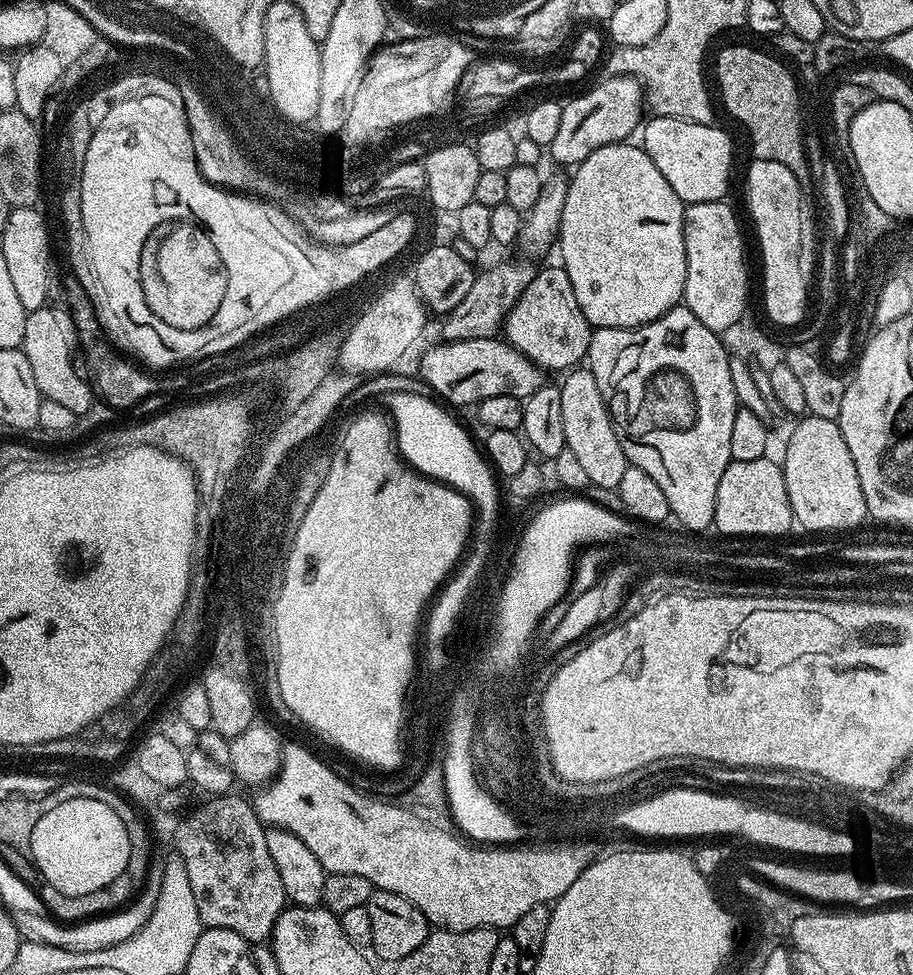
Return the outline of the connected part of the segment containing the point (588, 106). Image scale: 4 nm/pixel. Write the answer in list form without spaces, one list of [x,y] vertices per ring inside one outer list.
[[[632,76],[606,77],[588,92],[568,101],[563,105],[561,124],[558,126],[554,140],[548,145],[554,161],[566,164],[569,168],[581,164],[596,149],[612,143],[623,143],[635,129],[639,129],[644,111],[644,89],[640,81]]]

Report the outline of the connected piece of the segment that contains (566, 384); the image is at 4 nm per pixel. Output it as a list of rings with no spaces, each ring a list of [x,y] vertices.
[[[586,366],[571,369],[564,378],[565,380],[559,381],[558,384],[562,394],[562,422],[566,429],[564,446],[570,450],[570,454],[577,456],[578,463],[584,468],[586,478],[593,489],[619,489],[622,474],[626,474],[630,465],[618,442],[618,434],[614,434],[608,407],[602,398],[602,390],[598,390],[598,382],[594,382],[594,374]]]

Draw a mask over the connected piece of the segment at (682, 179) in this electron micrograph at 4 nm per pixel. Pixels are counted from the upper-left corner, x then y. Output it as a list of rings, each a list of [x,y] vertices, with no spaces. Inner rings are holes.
[[[652,116],[649,121],[649,124],[645,123],[642,128],[642,133],[644,132],[642,147],[646,155],[654,162],[654,166],[662,170],[662,178],[670,182],[674,194],[678,194],[678,198],[683,200],[685,205],[724,200],[728,192],[728,179],[732,176],[731,138],[722,129],[716,128],[715,123],[695,124],[689,120],[665,116]]]

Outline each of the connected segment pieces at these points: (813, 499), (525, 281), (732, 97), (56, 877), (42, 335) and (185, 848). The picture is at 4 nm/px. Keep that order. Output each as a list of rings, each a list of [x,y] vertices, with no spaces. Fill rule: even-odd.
[[[808,414],[793,424],[788,436],[792,444],[784,448],[782,467],[795,523],[812,532],[844,532],[858,527],[866,520],[868,507],[839,423]]]
[[[519,259],[492,264],[485,272],[477,271],[466,298],[462,298],[462,302],[458,302],[458,306],[454,306],[454,310],[450,310],[443,317],[444,325],[441,326],[440,332],[445,341],[495,337],[501,331],[505,318],[518,302],[518,298],[522,298],[526,286],[530,286],[537,273],[537,269],[532,268],[531,259]]]
[[[728,44],[716,56],[716,80],[720,83],[720,96],[724,99],[724,108],[745,128],[748,140],[756,142],[757,160],[784,161],[789,168],[799,173],[800,179],[807,181],[804,169],[804,159],[801,155],[800,144],[797,143],[796,127],[796,99],[795,95],[800,88],[792,77],[792,72],[780,60],[775,60],[768,52],[760,48],[751,48],[748,44]]]
[[[74,798],[38,818],[33,830],[30,859],[38,869],[43,883],[54,886],[62,894],[81,896],[94,894],[94,890],[102,890],[107,884],[114,882],[114,878],[118,878],[118,874],[128,868],[130,852],[130,838],[127,837],[126,826],[122,824],[109,801],[99,798]]]
[[[45,306],[29,312],[22,347],[30,362],[30,371],[34,373],[34,382],[38,382],[41,397],[50,402],[59,402],[77,417],[88,416],[94,393],[82,375],[77,361],[76,364],[72,361],[72,344],[74,346],[71,316],[63,307]]]
[[[220,794],[209,804],[196,808],[188,817],[179,821],[174,837],[175,855],[182,858],[186,874],[190,874],[190,890],[194,890],[194,902],[198,902],[198,914],[204,928],[225,928],[242,934],[249,944],[259,946],[272,935],[280,913],[286,907],[282,878],[278,878],[278,866],[270,858],[266,847],[266,826],[258,818],[247,799],[233,794]]]

